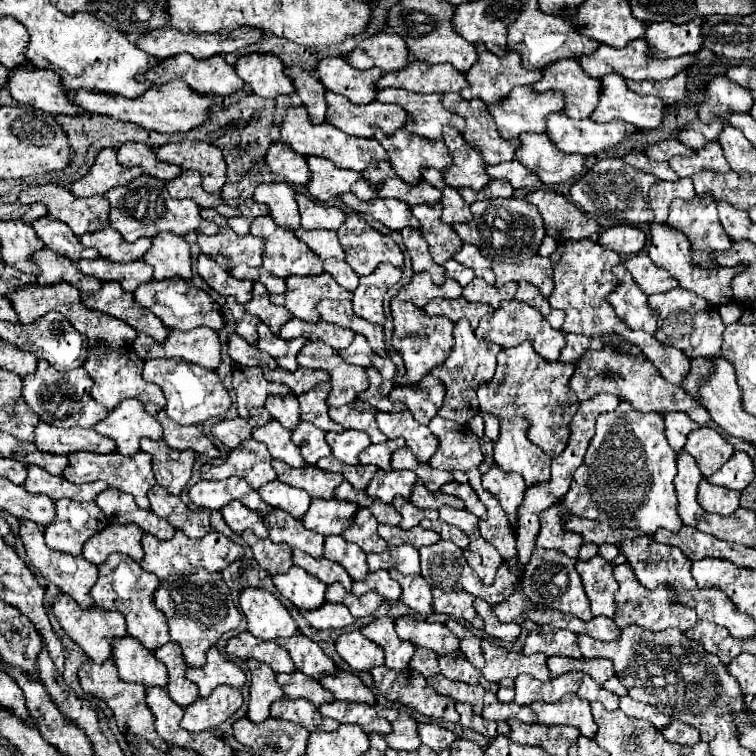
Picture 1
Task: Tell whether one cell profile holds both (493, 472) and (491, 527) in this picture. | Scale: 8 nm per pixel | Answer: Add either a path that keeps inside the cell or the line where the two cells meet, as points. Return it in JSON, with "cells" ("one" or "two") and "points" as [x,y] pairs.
{"cells":"two","points":[[482,475],[483,487],[490,491],[494,498],[499,500],[500,506],[507,513],[508,522],[511,522],[513,527]]}

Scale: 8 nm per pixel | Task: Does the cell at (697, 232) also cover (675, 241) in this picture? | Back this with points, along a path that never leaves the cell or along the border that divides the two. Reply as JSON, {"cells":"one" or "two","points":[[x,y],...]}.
{"cells":"two","points":[[666,222],[668,223],[668,226],[676,227],[676,230],[683,231],[683,233],[687,235],[688,240],[692,243],[692,262],[696,263]]}

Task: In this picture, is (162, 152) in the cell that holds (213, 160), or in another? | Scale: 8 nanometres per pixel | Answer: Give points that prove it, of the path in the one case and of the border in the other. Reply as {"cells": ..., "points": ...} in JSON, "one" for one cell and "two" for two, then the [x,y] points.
{"cells":"one","points":[[204,153]]}

